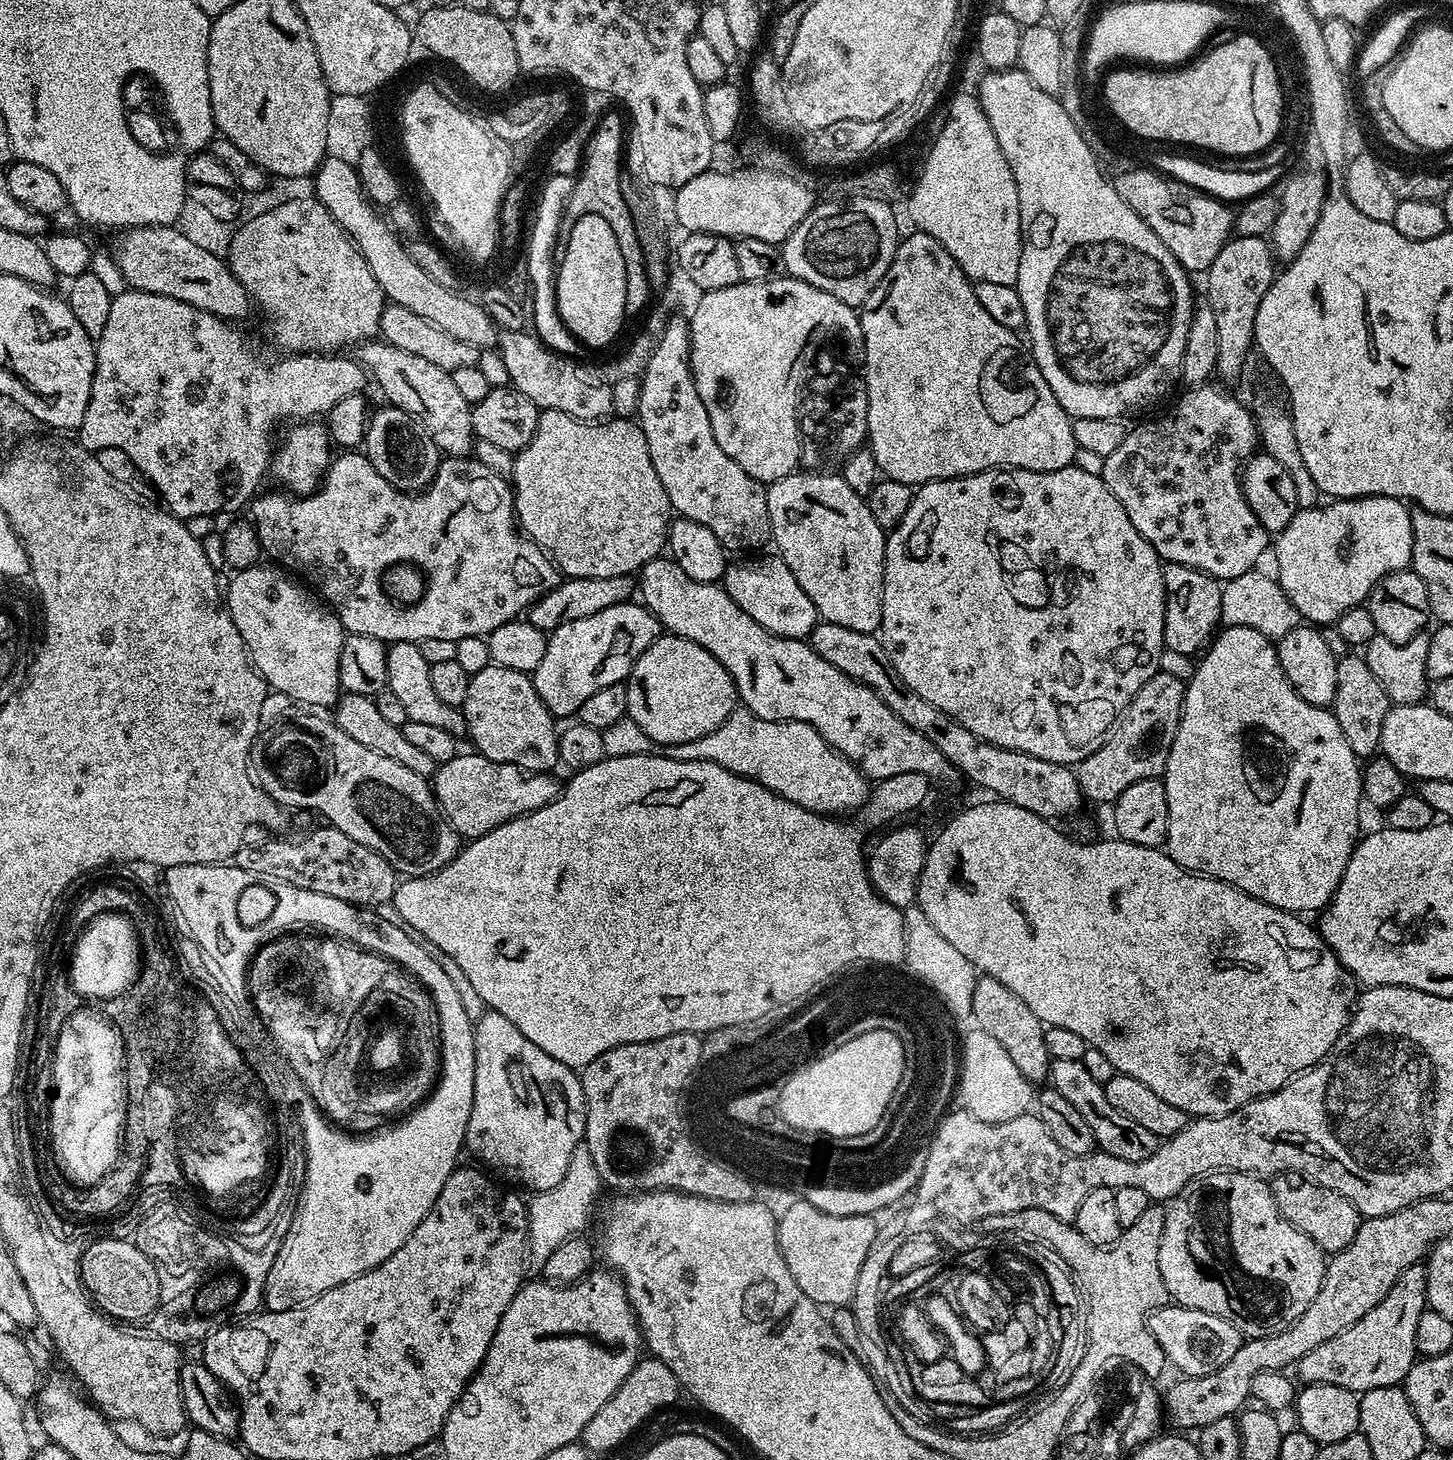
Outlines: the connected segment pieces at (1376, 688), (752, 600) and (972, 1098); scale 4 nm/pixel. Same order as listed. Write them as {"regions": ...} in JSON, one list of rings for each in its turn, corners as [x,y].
{"regions":[[[[1345,654],[1336,661],[1338,666],[1338,686],[1334,694],[1334,702],[1330,710],[1338,718],[1338,726],[1342,726],[1342,734],[1346,734],[1346,742],[1350,742],[1350,750],[1354,750],[1357,758],[1371,758],[1377,755],[1382,734],[1382,722],[1386,718],[1390,701],[1386,690],[1382,690],[1382,682],[1374,678],[1363,655]]],[[[779,555],[760,556],[757,560],[744,558],[741,564],[729,563],[724,572],[722,586],[766,630],[770,630],[776,636],[785,636],[791,640],[804,640],[811,637],[812,631],[816,629],[818,617],[814,602],[806,595],[806,590],[798,586],[798,578],[790,574],[790,566],[781,560]]],[[[973,1030],[965,1037],[963,1049],[967,1053],[967,1065],[958,1072],[958,1096],[964,1099],[963,1107],[967,1112],[982,1122],[995,1124],[1025,1115],[1029,1111],[1028,1103],[1034,1100],[1033,1085],[1014,1066],[1013,1059],[997,1038]]]]}

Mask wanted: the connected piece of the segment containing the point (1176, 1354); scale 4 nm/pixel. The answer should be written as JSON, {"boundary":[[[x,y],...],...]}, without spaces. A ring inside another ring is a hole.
{"boundary":[[[1175,1302],[1165,1303],[1155,1308],[1148,1318],[1148,1329],[1154,1334],[1154,1342],[1162,1346],[1165,1361],[1172,1364],[1185,1377],[1214,1374],[1214,1370],[1222,1370],[1234,1354],[1244,1345],[1245,1336],[1226,1318],[1218,1318],[1218,1314],[1206,1314],[1206,1310],[1194,1310]]]}

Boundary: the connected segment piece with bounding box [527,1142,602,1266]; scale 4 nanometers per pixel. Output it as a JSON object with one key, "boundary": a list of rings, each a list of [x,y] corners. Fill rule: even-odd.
{"boundary":[[[581,1142],[574,1150],[574,1158],[570,1158],[570,1166],[566,1170],[566,1178],[556,1188],[545,1192],[537,1192],[527,1201],[528,1205],[528,1256],[542,1266],[558,1246],[571,1236],[583,1233],[584,1227],[592,1220],[592,1207],[600,1196],[602,1181],[598,1174],[598,1166],[594,1166],[594,1157],[590,1155],[590,1146]]]}

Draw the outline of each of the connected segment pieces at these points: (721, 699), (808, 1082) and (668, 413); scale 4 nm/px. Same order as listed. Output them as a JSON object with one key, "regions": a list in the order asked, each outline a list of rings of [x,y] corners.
{"regions":[[[[661,634],[634,662],[632,673],[626,681],[628,685],[628,715],[627,719],[638,722],[642,731],[658,746],[666,744],[681,744],[694,742],[698,738],[708,736],[738,707],[736,687],[722,662],[710,654],[710,650],[702,650],[698,642],[690,642],[681,636]]],[[[871,1030],[858,1036],[859,1040],[849,1044],[847,1050],[842,1050],[834,1058],[822,1063],[818,1062],[813,1068],[801,1070],[792,1074],[792,1082],[789,1089],[784,1091],[782,1106],[779,1114],[790,1124],[799,1130],[814,1131],[821,1137],[858,1136],[866,1134],[868,1130],[874,1130],[881,1119],[886,1116],[887,1108],[891,1106],[892,1099],[897,1096],[902,1088],[904,1078],[904,1050],[903,1042],[891,1033],[890,1030]]],[[[673,315],[640,376],[638,423],[642,434],[646,434],[650,462],[654,462],[658,482],[662,482],[666,498],[670,498],[673,513],[685,520],[702,522],[729,553],[748,554],[751,548],[760,548],[771,541],[768,494],[765,485],[750,478],[750,474],[718,446],[718,438],[714,438],[714,430],[710,430],[710,414],[706,414],[706,406],[702,406],[696,389],[691,363],[689,321]]]]}

